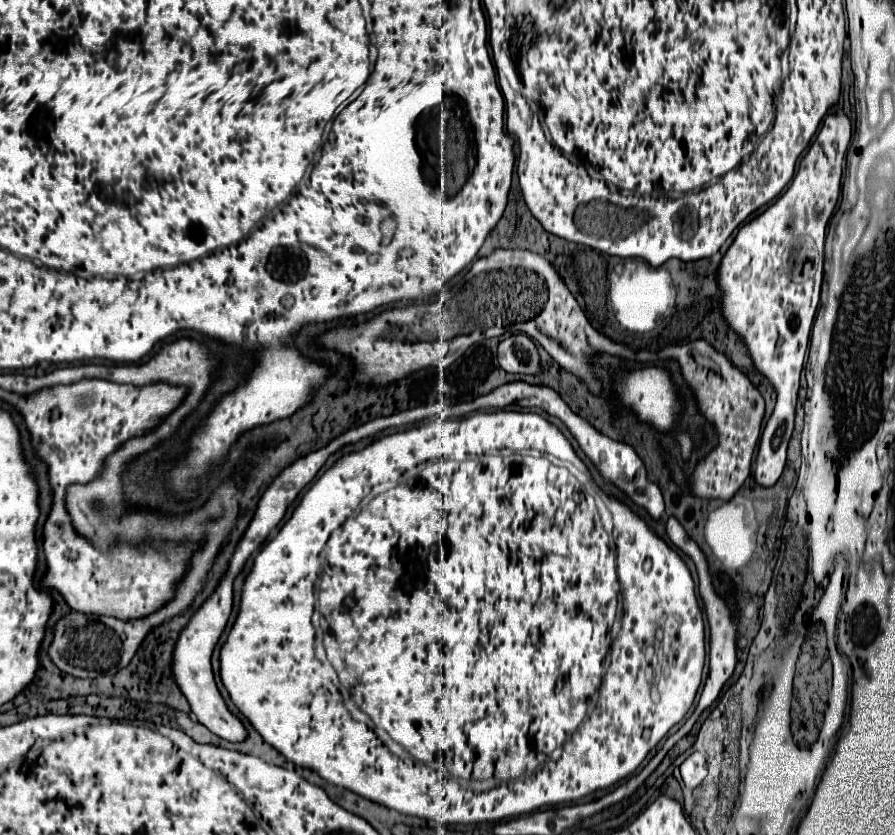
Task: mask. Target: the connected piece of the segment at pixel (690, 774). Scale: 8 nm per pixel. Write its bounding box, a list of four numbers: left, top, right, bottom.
[681,752,707,788]

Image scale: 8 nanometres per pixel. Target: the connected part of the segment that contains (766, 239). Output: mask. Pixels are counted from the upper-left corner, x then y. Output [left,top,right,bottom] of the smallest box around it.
[715,112,849,488]

